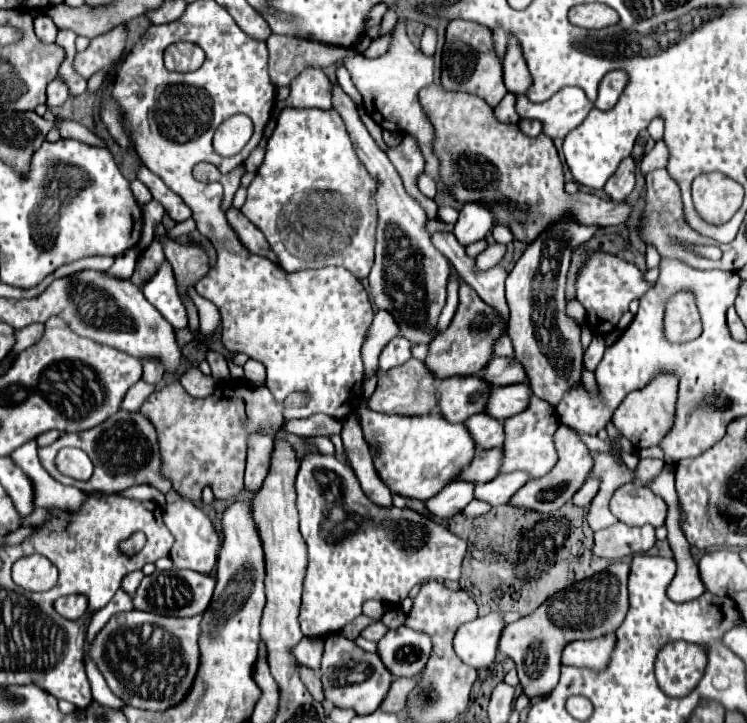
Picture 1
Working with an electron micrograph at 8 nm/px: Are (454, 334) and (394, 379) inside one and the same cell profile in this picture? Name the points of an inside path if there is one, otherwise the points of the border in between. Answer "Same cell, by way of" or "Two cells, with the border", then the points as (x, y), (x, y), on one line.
Two cells, with the border (424, 361), (425, 365), (429, 367), (429, 371), (431, 371), (433, 375), (437, 377), (438, 382)

